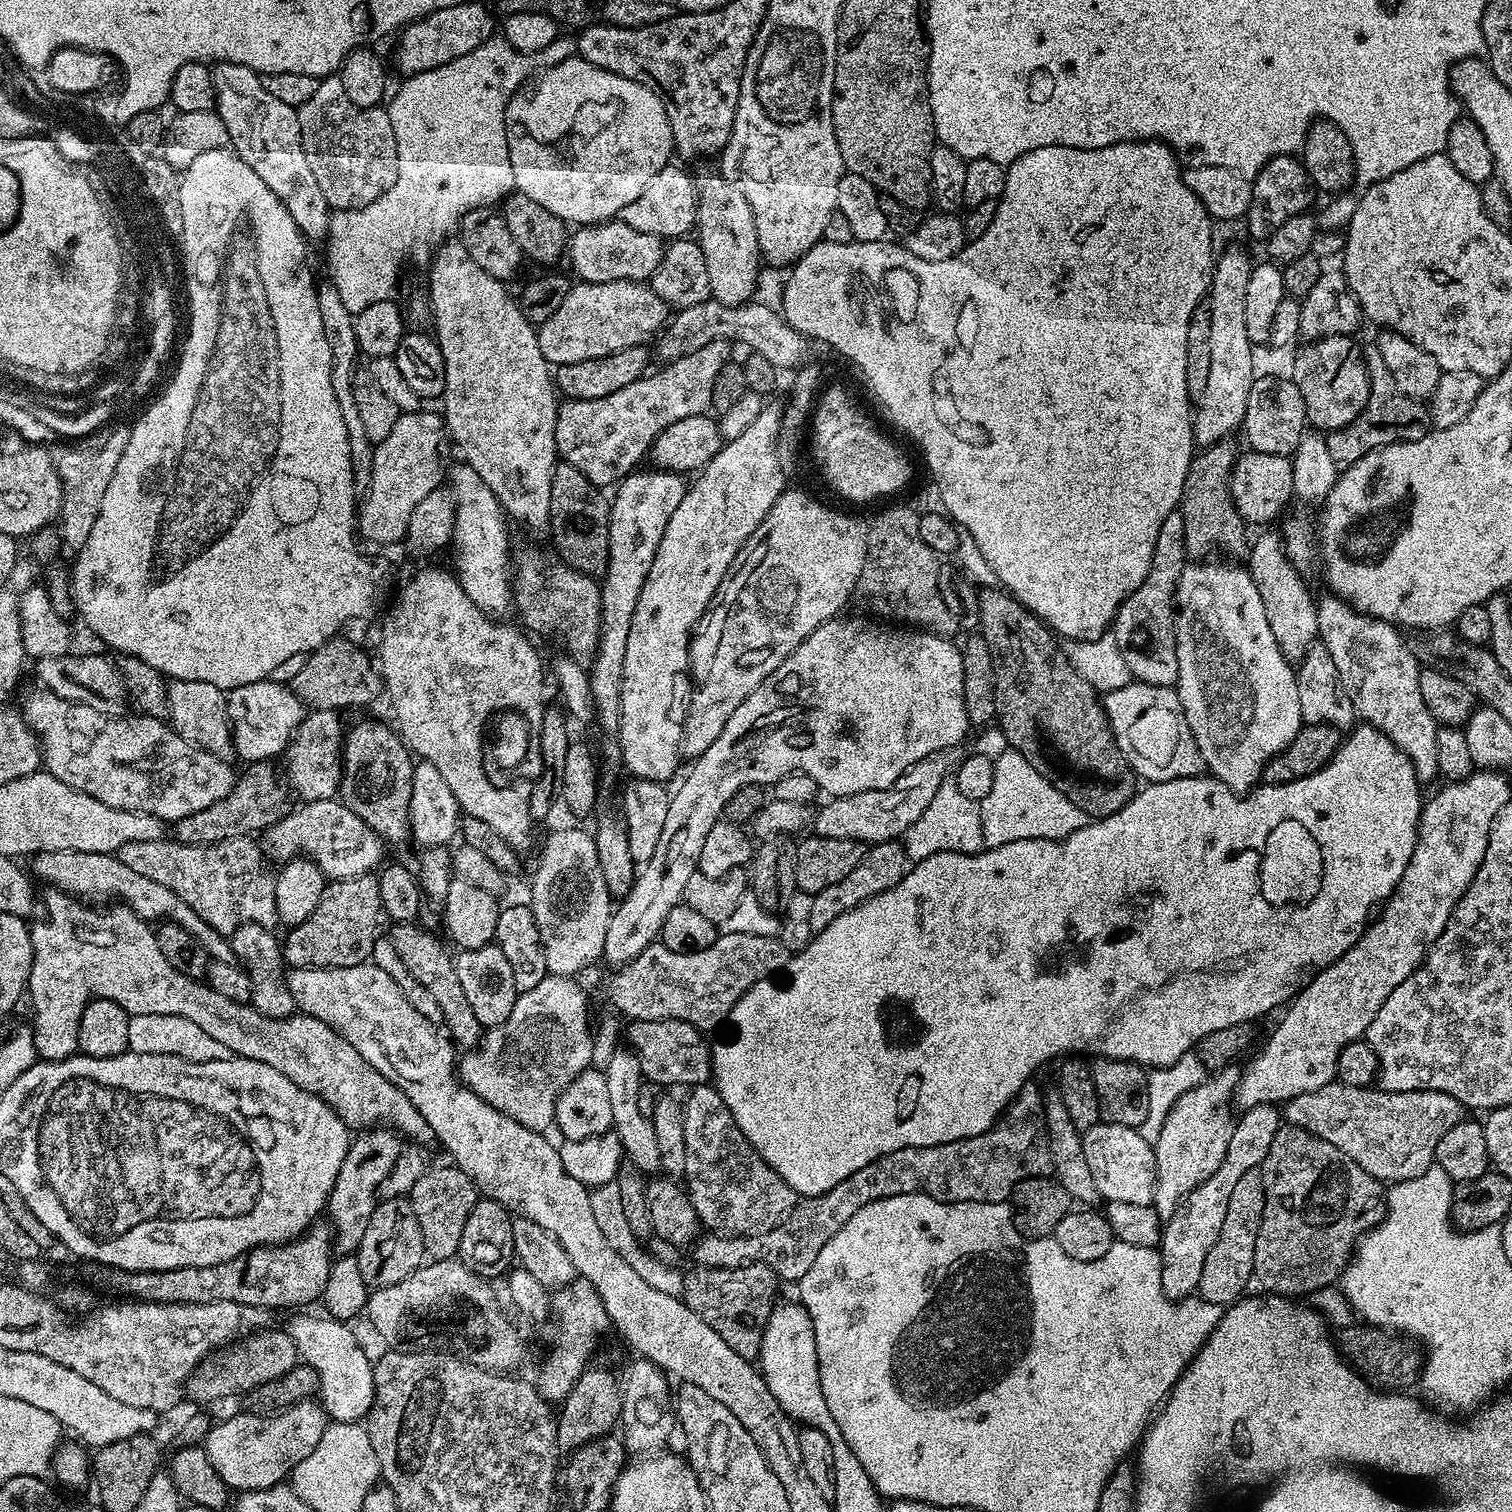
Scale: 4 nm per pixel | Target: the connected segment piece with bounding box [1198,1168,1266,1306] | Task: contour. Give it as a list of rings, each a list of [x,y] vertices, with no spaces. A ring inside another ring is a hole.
[[[1259,1168],[1246,1170],[1230,1194],[1226,1222],[1222,1222],[1222,1234],[1218,1234],[1218,1242],[1214,1242],[1210,1254],[1206,1254],[1198,1289],[1200,1299],[1227,1306],[1236,1303],[1249,1291],[1248,1283],[1254,1280],[1254,1242],[1258,1242],[1258,1230],[1262,1226],[1262,1210],[1265,1206],[1266,1190]]]

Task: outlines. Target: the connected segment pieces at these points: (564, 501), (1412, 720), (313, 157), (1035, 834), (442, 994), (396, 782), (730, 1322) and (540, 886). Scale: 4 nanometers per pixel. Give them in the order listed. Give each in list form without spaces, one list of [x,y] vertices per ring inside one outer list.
[[[563,462],[557,463],[550,484],[550,537],[556,543],[556,552],[560,555],[557,557],[574,571],[600,578],[608,568],[609,507],[609,497],[592,484],[582,470],[574,470],[574,466]]]
[[[1331,594],[1319,597],[1316,613],[1320,631],[1319,643],[1324,644],[1326,650],[1330,650],[1330,658],[1334,658],[1334,666],[1338,666],[1338,678],[1350,698],[1357,717],[1372,728],[1377,728],[1402,754],[1406,754],[1406,758],[1410,758],[1420,781],[1437,779],[1438,754],[1435,745],[1438,725],[1430,710],[1426,710],[1426,702],[1422,702],[1422,694],[1418,690],[1418,678],[1422,668],[1411,647],[1406,640],[1404,644],[1403,638],[1400,637],[1401,629],[1386,623],[1385,620],[1365,616],[1364,613],[1356,611],[1347,600]]]
[[[339,75],[325,76],[320,80],[318,90],[302,107],[296,109],[298,126],[302,130],[302,147],[311,170],[318,178],[322,194],[332,210],[342,208],[361,208],[374,202],[398,178],[398,150],[394,142],[394,126],[390,126],[390,118],[383,107],[363,108],[354,106],[342,87]]]
[[[1004,750],[1000,757],[995,757],[992,766],[992,785],[990,794],[986,794],[984,800],[979,801],[982,818],[982,838],[984,848],[997,848],[1006,846],[1006,842],[1018,842],[1019,840],[1064,840],[1074,830],[1081,828],[1086,822],[1084,812],[1066,794],[1062,794],[1050,783],[1022,754],[1011,750]]]
[[[396,924],[392,928],[388,938],[394,942],[394,948],[402,958],[407,972],[426,987],[426,990],[433,995],[433,999],[441,1007],[444,1015],[443,1027],[446,1029],[447,1035],[464,1050],[479,1044],[482,1039],[482,1029],[461,985],[453,955],[449,954],[445,946],[435,937],[436,934],[433,931],[421,925]]]
[[[360,720],[349,732],[347,729],[342,740],[342,775],[338,796],[381,840],[392,845],[400,844],[404,839],[407,841],[412,831],[408,811],[416,769],[408,745],[389,728],[376,720]]]
[[[747,1264],[741,1268],[702,1268],[696,1266],[693,1269],[693,1272],[690,1270],[684,1272],[682,1293],[684,1304],[690,1306],[690,1310],[694,1310],[694,1314],[698,1314],[698,1318],[702,1318],[702,1322],[706,1322],[714,1330],[718,1330],[722,1342],[726,1342],[726,1346],[730,1346],[730,1350],[734,1350],[734,1354],[755,1361],[760,1355],[767,1320],[771,1317],[772,1309],[778,1304],[776,1272],[770,1270],[770,1266],[765,1264]]]
[[[560,828],[550,833],[530,887],[530,907],[534,922],[538,922],[549,973],[579,977],[583,968],[603,957],[606,926],[610,926],[614,907],[614,897],[606,886],[606,878],[602,878],[595,835],[584,828]]]

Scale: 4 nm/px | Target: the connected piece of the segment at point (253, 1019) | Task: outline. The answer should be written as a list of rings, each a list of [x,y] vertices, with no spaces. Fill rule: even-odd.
[[[48,890],[45,896],[43,893],[42,908],[48,911],[49,920],[48,924],[35,925],[33,923],[31,925],[32,965],[30,966],[30,978],[28,979],[26,989],[27,999],[32,999],[32,1021],[30,1021],[30,1027],[32,1029],[32,1037],[34,1038],[34,1046],[36,1047],[36,1055],[40,1060],[65,1060],[77,1055],[78,1022],[82,1022],[82,1010],[86,1010],[86,1006],[92,1000],[109,1000],[110,1002],[118,1002],[118,1006],[122,1006],[122,1010],[126,1010],[129,1016],[137,1016],[138,1014],[174,1014],[178,1018],[190,1018],[190,1022],[194,1022],[194,1026],[206,1030],[206,1034],[210,1034],[210,1038],[215,1038],[218,1042],[222,1042],[222,1046],[227,1046],[232,1051],[233,1056],[241,1056],[254,1062],[266,1062],[266,1066],[274,1066],[274,1070],[278,1070],[278,1074],[286,1074],[286,1078],[290,1078],[290,1082],[294,1082],[294,1086],[298,1086],[315,1096],[322,1097],[338,1113],[342,1123],[350,1130],[367,1130],[376,1125],[391,1126],[400,1133],[401,1137],[408,1139],[409,1136],[412,1140],[429,1139],[428,1123],[422,1118],[422,1114],[418,1114],[418,1110],[410,1102],[410,1098],[406,1098],[406,1094],[402,1094],[402,1090],[398,1090],[398,1086],[394,1086],[394,1082],[390,1082],[382,1074],[378,1074],[378,1070],[374,1070],[374,1066],[370,1066],[370,1062],[366,1062],[366,1058],[362,1058],[362,1054],[358,1054],[358,1050],[354,1050],[354,1046],[350,1046],[350,1042],[346,1042],[346,1038],[342,1038],[342,1034],[338,1034],[330,1026],[326,1026],[326,1022],[318,1022],[318,1018],[303,1014],[270,1018],[266,1014],[259,1012],[256,1008],[253,1008],[251,1003],[234,1002],[234,998],[225,998],[222,994],[218,994],[218,990],[211,988],[203,979],[188,976],[182,970],[174,970],[174,966],[170,966],[170,962],[166,962],[166,957],[162,955],[162,950],[158,950],[158,938],[153,925],[149,921],[140,919],[139,916],[134,914],[134,910],[124,907],[123,903],[116,902],[111,906],[101,907],[104,909],[101,910],[99,916],[92,909],[95,907],[89,906],[85,901],[77,897],[71,896],[69,892]]]

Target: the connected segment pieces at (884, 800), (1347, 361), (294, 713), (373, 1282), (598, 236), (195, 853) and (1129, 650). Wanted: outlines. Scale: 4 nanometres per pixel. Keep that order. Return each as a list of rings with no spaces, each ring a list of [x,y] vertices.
[[[951,751],[927,756],[900,775],[889,787],[868,790],[852,796],[833,797],[813,817],[815,835],[828,838],[850,838],[863,844],[894,840],[904,835],[924,814],[949,772],[955,767],[956,758]]]
[[[1351,335],[1347,336],[1324,336],[1320,339],[1313,339],[1305,343],[1305,348],[1296,356],[1296,361],[1292,364],[1290,378],[1298,386],[1298,394],[1302,394],[1304,409],[1308,411],[1307,423],[1313,429],[1325,434],[1338,432],[1347,424],[1354,422],[1358,418],[1360,411],[1367,404],[1368,396],[1374,389],[1373,381],[1369,379],[1367,366],[1364,364],[1364,357],[1361,349],[1356,349],[1355,339]]]
[[[271,678],[231,688],[226,697],[235,755],[248,764],[268,762],[281,755],[306,715],[306,706],[293,691]]]
[[[394,1197],[377,1203],[356,1251],[356,1257],[359,1262],[359,1273],[370,1288],[393,1285],[420,1268],[426,1258],[424,1239],[409,1199]]]
[[[613,218],[611,220],[605,220],[602,224],[586,224],[577,227],[575,231],[571,233],[568,241],[568,247],[566,249],[566,260],[567,263],[572,263],[572,268],[577,272],[581,281],[589,284],[601,284],[602,282],[618,282],[619,280],[638,280],[641,282],[651,281],[654,270],[658,270],[658,262],[662,262],[664,257],[664,249],[666,247],[665,241],[661,237],[655,236],[654,234],[646,234],[642,230],[634,230],[634,226],[626,226],[626,222],[622,222],[619,218]]]
[[[239,836],[213,844],[179,844],[174,838],[155,840],[154,842],[126,842],[114,854],[122,862],[122,866],[130,866],[130,870],[143,874],[153,882],[162,882],[190,910],[198,914],[214,930],[224,936],[231,937],[240,924],[261,924],[263,928],[275,929],[278,921],[275,910],[275,882],[274,872],[267,868],[266,853],[259,843],[255,844],[252,836]]]
[[[1177,510],[1169,514],[1166,522],[1162,522],[1162,530],[1158,530],[1154,558],[1150,558],[1150,570],[1142,586],[1138,586],[1134,594],[1120,603],[1116,618],[1112,621],[1110,634],[1118,642],[1118,650],[1122,650],[1126,666],[1130,666],[1133,681],[1170,688],[1175,685],[1180,673],[1176,649],[1176,587],[1189,559],[1185,542],[1186,526]]]

